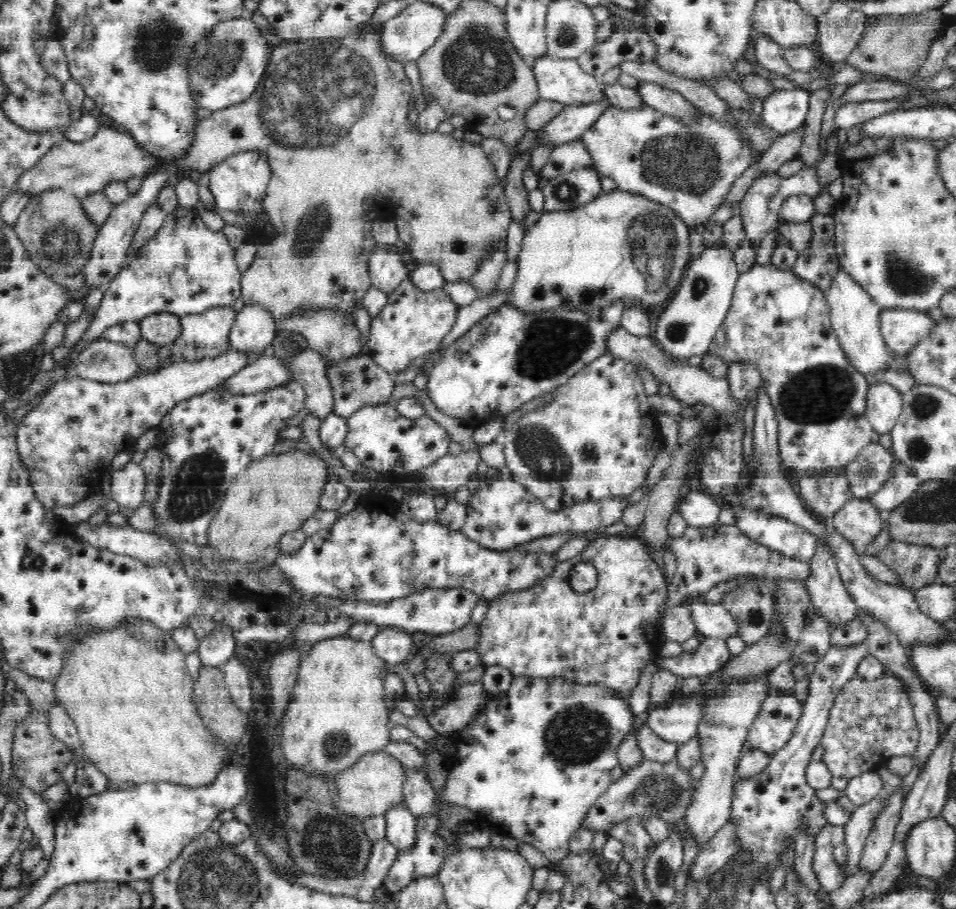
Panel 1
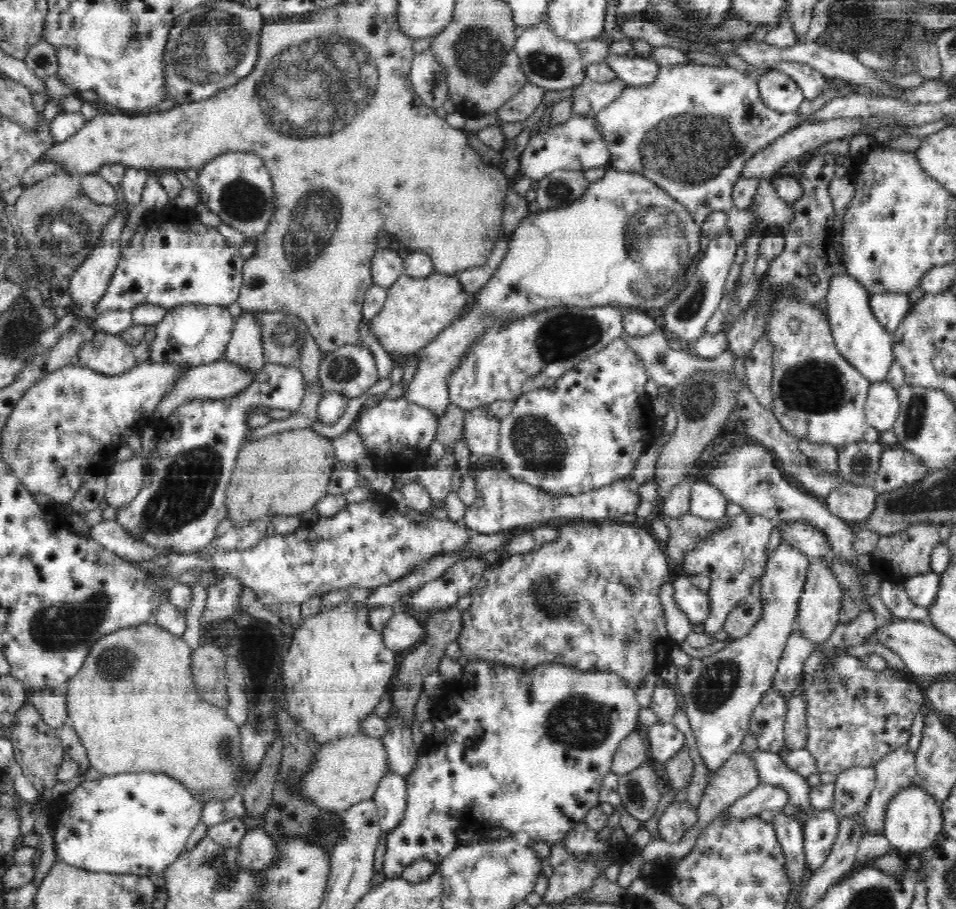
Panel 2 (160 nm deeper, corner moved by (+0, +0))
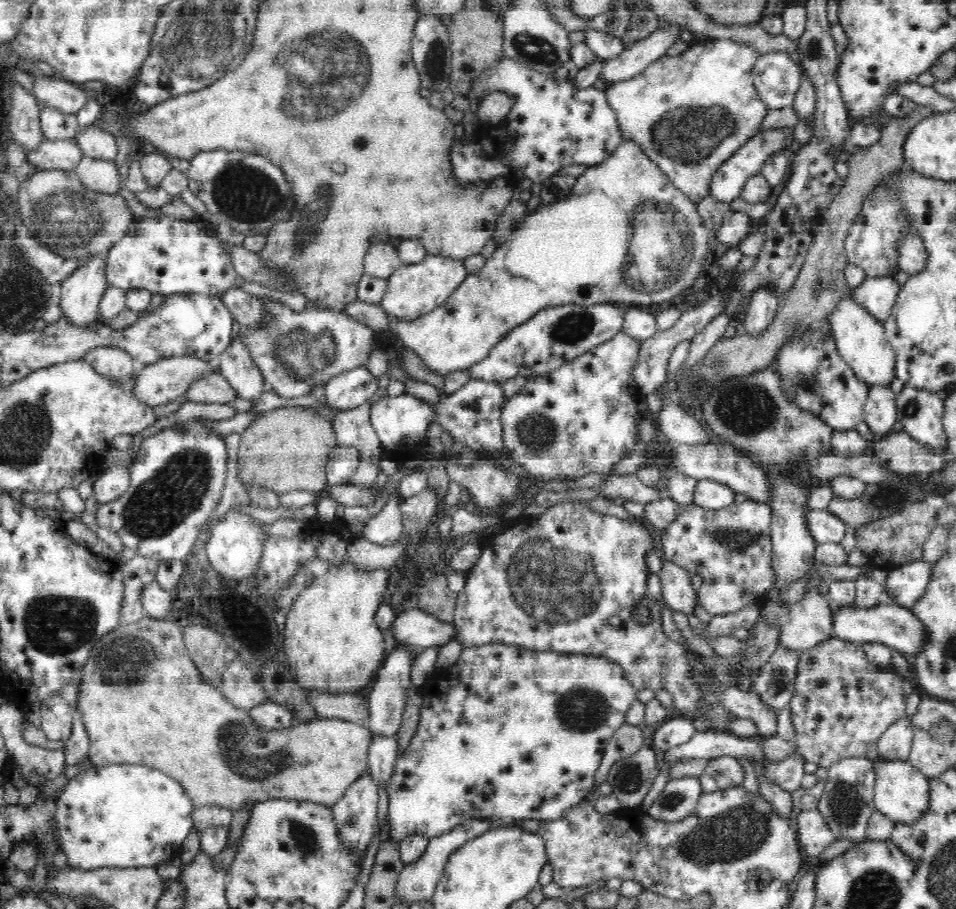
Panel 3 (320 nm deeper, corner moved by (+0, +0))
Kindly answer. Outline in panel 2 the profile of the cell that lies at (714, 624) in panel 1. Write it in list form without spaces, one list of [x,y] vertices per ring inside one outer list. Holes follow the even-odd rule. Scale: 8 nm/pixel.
[[[674,573],[672,577],[677,607],[686,613],[692,624],[703,624],[711,614],[711,599],[690,583],[689,576]]]

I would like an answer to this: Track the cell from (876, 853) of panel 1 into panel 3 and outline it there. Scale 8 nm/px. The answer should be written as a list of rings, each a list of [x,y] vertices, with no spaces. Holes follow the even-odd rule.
[[[907,715],[892,724],[879,738],[876,758],[879,760],[909,760],[914,732]]]

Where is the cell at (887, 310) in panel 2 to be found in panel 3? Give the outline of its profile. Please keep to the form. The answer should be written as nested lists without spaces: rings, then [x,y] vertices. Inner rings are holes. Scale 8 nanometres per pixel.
[[[864,278],[860,286],[850,290],[856,303],[859,303],[878,321],[887,321],[899,300],[901,285],[892,278]]]

